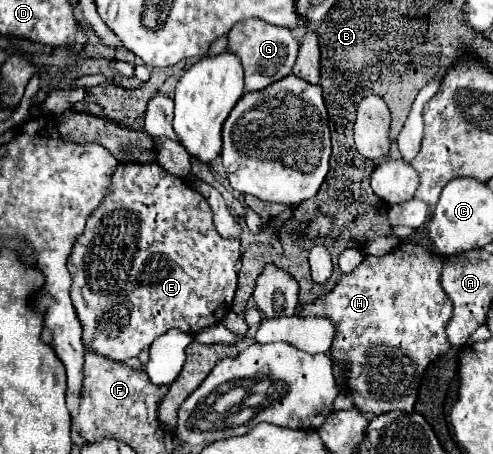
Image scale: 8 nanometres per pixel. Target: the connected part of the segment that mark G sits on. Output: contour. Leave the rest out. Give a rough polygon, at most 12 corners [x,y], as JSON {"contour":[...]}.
{"contour":[[256,17],[230,29],[246,91],[292,73],[300,41]]}

